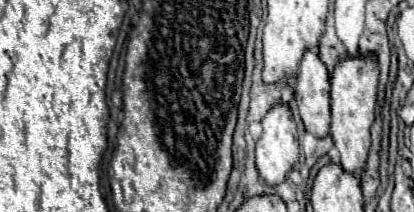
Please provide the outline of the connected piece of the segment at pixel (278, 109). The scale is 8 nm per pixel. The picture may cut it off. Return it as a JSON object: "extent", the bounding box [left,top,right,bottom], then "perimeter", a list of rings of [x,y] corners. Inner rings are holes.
{"extent":[255,106,299,186],"perimeter":[[[275,106],[263,118],[263,134],[257,140],[255,160],[267,186],[281,184],[299,160],[299,142],[289,106]]]}

